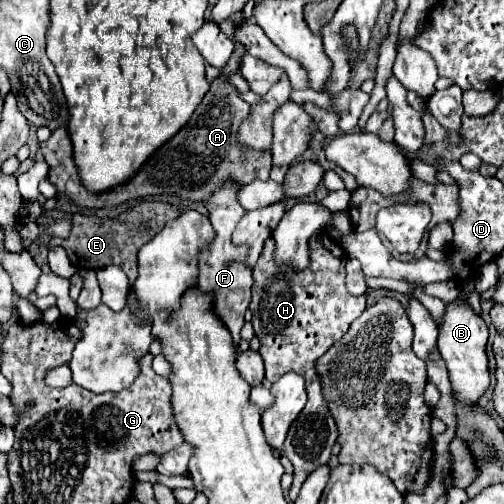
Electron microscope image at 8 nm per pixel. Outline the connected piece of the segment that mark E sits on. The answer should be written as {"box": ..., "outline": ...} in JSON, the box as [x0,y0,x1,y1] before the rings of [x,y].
{"box":[50,201,180,285],"outline":[[[140,201],[136,207],[120,213],[118,217],[96,217],[96,215],[82,215],[76,213],[72,215],[72,233],[66,239],[50,239],[50,247],[62,245],[78,269],[102,269],[108,265],[120,267],[128,279],[130,285],[136,281],[138,275],[138,263],[136,263],[136,253],[138,249],[148,243],[156,233],[164,229],[164,225],[172,219],[176,219],[180,211],[174,205],[160,203],[160,201]]]}

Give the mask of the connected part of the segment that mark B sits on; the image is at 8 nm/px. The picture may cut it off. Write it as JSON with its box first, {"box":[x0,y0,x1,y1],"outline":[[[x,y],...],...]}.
{"box":[438,299,490,403],"outline":[[[454,299],[446,303],[444,315],[440,319],[438,327],[438,351],[440,357],[446,361],[450,383],[456,395],[466,403],[478,403],[482,393],[486,391],[490,383],[488,375],[488,359],[486,359],[486,341],[488,341],[488,327],[480,315],[474,313],[474,309],[464,299]]]}

